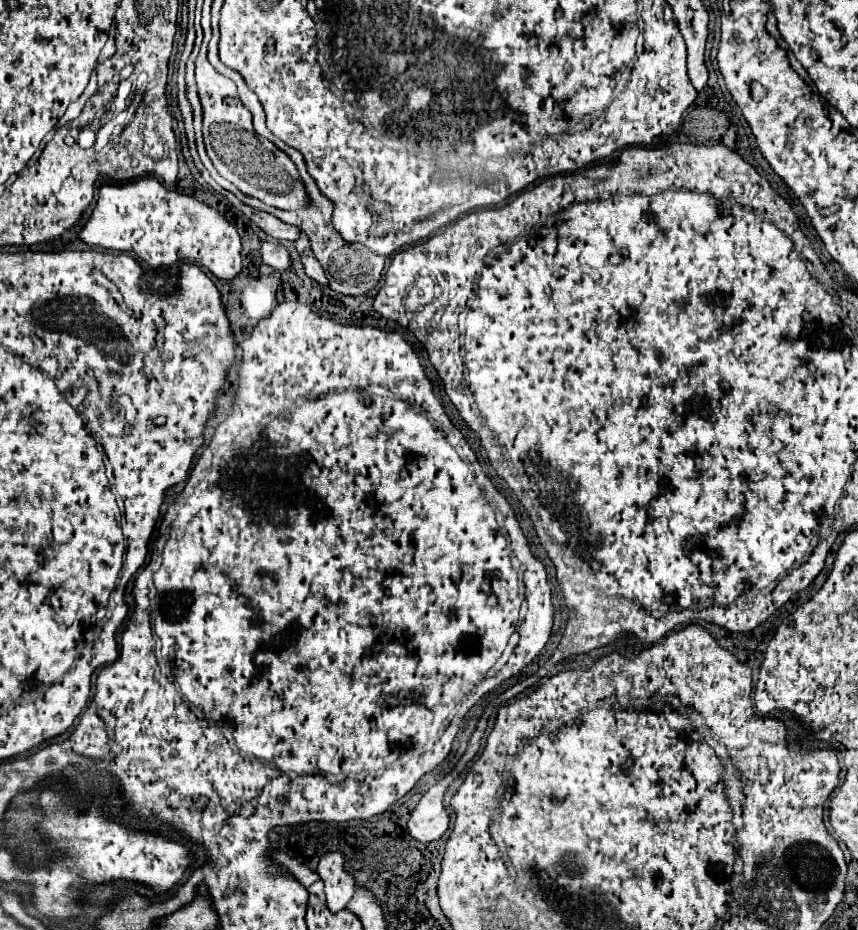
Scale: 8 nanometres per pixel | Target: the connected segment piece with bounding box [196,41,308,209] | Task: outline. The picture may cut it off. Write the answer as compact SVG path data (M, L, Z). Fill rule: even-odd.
M202 43L196 59L196 85L202 103L202 131L206 153L216 167L216 171L234 183L242 193L264 201L266 205L280 209L300 209L308 203L302 181L290 157L276 149L268 139L260 139L252 127L252 117L238 99L236 85L220 75L206 59L206 45Z

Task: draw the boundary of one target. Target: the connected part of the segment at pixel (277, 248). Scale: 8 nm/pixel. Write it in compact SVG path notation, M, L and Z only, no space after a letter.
M262 241L260 245L260 255L262 255L262 261L278 271L284 271L290 267L290 255L286 251L284 245L276 243L276 241Z

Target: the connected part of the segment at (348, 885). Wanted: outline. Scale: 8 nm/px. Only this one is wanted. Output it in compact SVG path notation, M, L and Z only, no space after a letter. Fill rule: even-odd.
M328 851L320 857L318 875L326 885L326 903L330 911L340 911L348 905L352 891L356 889L356 881L346 871L346 859L340 851Z

